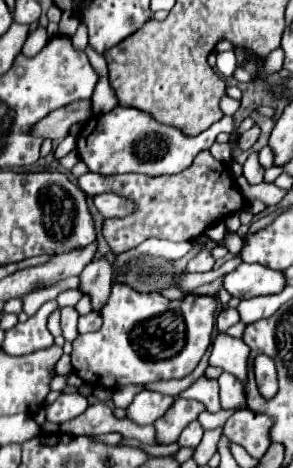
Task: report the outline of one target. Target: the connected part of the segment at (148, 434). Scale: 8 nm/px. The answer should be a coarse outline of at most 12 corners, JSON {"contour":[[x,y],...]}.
{"contour":[[104,402],[60,424],[72,436],[118,432],[158,446],[154,426],[132,426]]}

